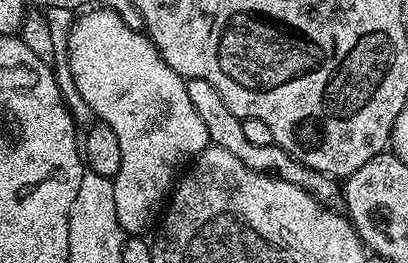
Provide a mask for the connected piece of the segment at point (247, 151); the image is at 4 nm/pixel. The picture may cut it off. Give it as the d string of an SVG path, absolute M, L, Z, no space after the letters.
M189 80L186 83L186 94L190 94L190 102L194 105L194 110L198 110L198 118L202 118L209 141L215 147L230 150L230 154L234 154L234 158L241 160L250 170L269 173L279 180L288 180L294 186L306 189L309 194L321 202L332 202L335 196L337 199L338 188L337 185L336 188L332 185L335 184L333 177L310 170L304 164L299 164L294 157L286 154L286 150L282 150L276 144L253 146L247 140L245 132L242 131L240 117L232 113L230 106L226 106L226 102L222 102L222 94L218 94L218 90L214 90L214 86L210 86L210 82Z

